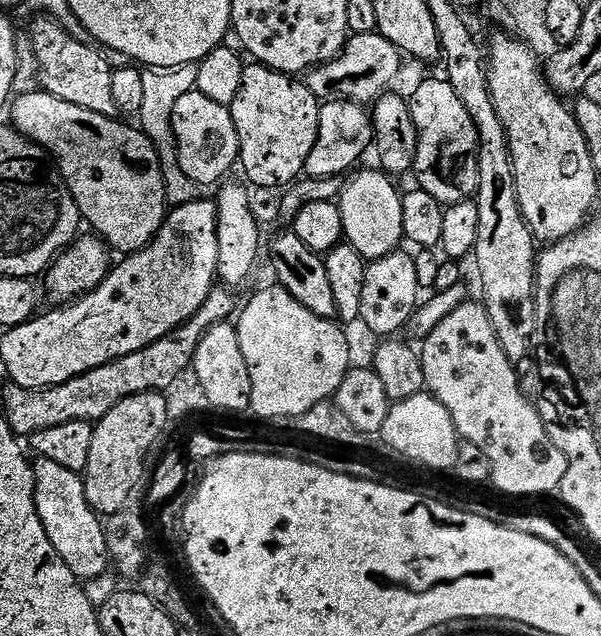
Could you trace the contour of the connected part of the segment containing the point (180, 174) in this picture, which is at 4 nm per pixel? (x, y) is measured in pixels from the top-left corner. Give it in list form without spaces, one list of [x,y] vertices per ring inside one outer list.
[[[185,65],[172,70],[146,69],[142,72],[143,102],[140,112],[136,114],[137,120],[140,120],[138,127],[153,143],[154,150],[157,151],[161,163],[161,173],[164,175],[166,202],[171,208],[195,201],[198,197],[198,193],[196,193],[198,186],[192,179],[189,179],[180,165],[175,132],[172,130],[172,119],[175,115],[177,100],[197,88],[197,74],[197,65]]]

